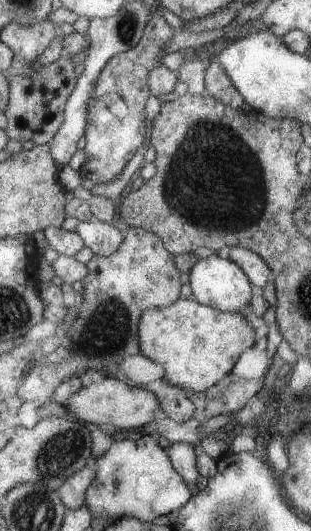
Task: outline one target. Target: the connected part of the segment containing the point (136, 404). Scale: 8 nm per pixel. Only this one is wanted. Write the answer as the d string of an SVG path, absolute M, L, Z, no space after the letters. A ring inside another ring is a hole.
M104 376L102 382L92 382L87 387L80 387L72 397L65 400L65 411L74 419L88 424L109 424L116 430L126 432L133 428L141 430L142 426L152 420L159 409L154 394L142 387L125 385L112 376Z

